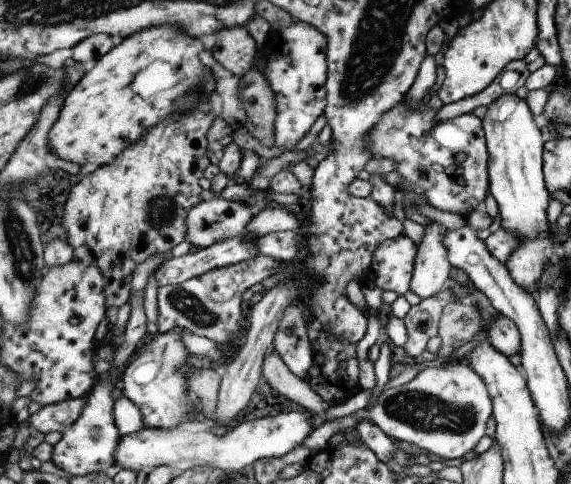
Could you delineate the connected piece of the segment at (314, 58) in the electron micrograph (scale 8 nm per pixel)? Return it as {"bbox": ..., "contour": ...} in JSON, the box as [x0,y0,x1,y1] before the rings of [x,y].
{"bbox":[264,21,329,151],"contour":[[[292,21],[277,34],[272,34],[271,41],[279,53],[265,63],[264,76],[276,94],[276,141],[277,145],[293,151],[298,141],[313,130],[316,120],[325,114],[329,79],[328,38],[317,26]]]}

